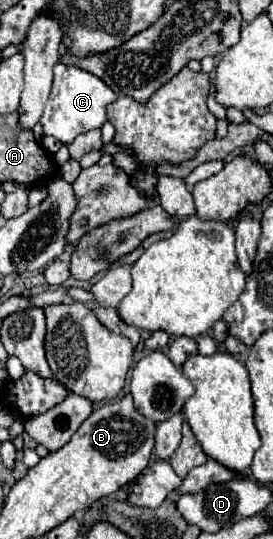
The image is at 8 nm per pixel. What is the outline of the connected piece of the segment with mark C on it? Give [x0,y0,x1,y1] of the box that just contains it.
[41,65,117,145]

